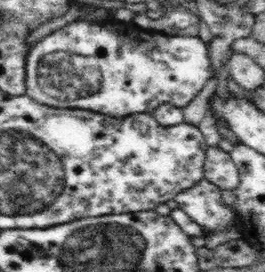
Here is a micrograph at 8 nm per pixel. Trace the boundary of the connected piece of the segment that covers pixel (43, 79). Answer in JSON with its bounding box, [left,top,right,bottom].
[25,19,212,119]

